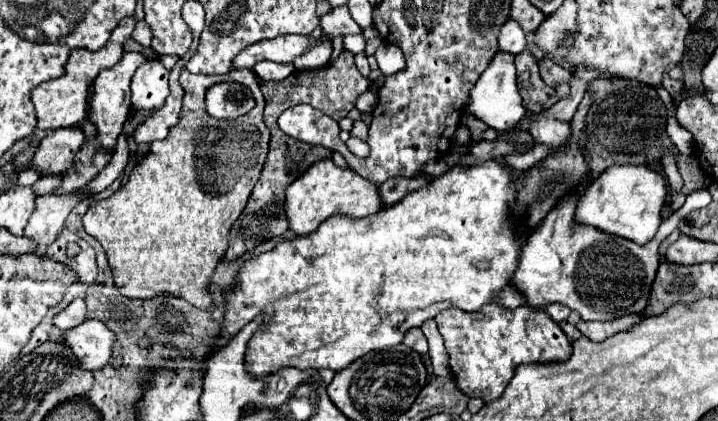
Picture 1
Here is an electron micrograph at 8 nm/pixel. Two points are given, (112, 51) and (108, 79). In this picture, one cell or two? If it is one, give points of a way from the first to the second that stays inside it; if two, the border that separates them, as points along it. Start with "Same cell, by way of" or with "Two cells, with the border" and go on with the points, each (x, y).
Two cells, with the border (88, 119), (91, 92), (93, 92), (93, 84), (96, 77), (100, 74), (100, 71), (111, 69), (116, 63), (119, 63), (125, 52)

